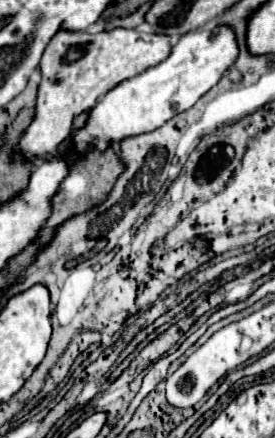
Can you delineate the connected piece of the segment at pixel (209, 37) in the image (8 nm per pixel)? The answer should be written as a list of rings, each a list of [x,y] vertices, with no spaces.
[[[213,25],[201,31],[185,33],[172,41],[171,55],[155,67],[127,79],[103,95],[89,111],[89,127],[75,135],[73,151],[85,151],[89,143],[105,147],[105,143],[121,143],[127,137],[141,135],[161,127],[177,113],[193,107],[211,87],[215,87],[221,75],[237,61],[239,45],[235,31],[229,25]]]

